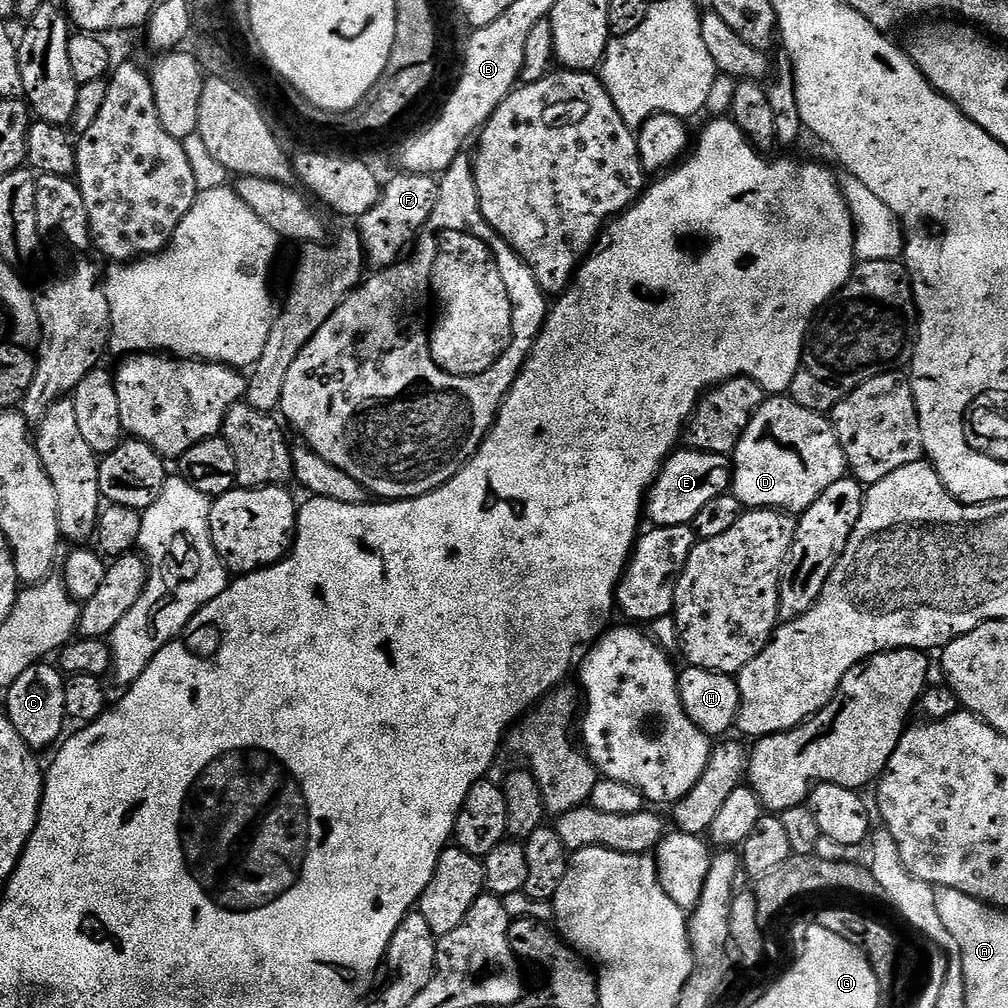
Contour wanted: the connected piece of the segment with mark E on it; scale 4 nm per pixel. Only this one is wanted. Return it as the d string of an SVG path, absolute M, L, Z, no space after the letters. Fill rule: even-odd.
M703 450L687 451L673 452L656 483L648 490L646 516L657 528L691 524L706 502L725 495L732 487L732 462L728 456Z

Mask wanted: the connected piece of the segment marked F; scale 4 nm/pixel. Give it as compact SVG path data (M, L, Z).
M405 172L398 174L383 185L378 203L356 222L356 230L364 243L365 265L372 272L388 268L401 259L404 248L417 239L417 233L427 225L437 204L438 182L435 177Z

